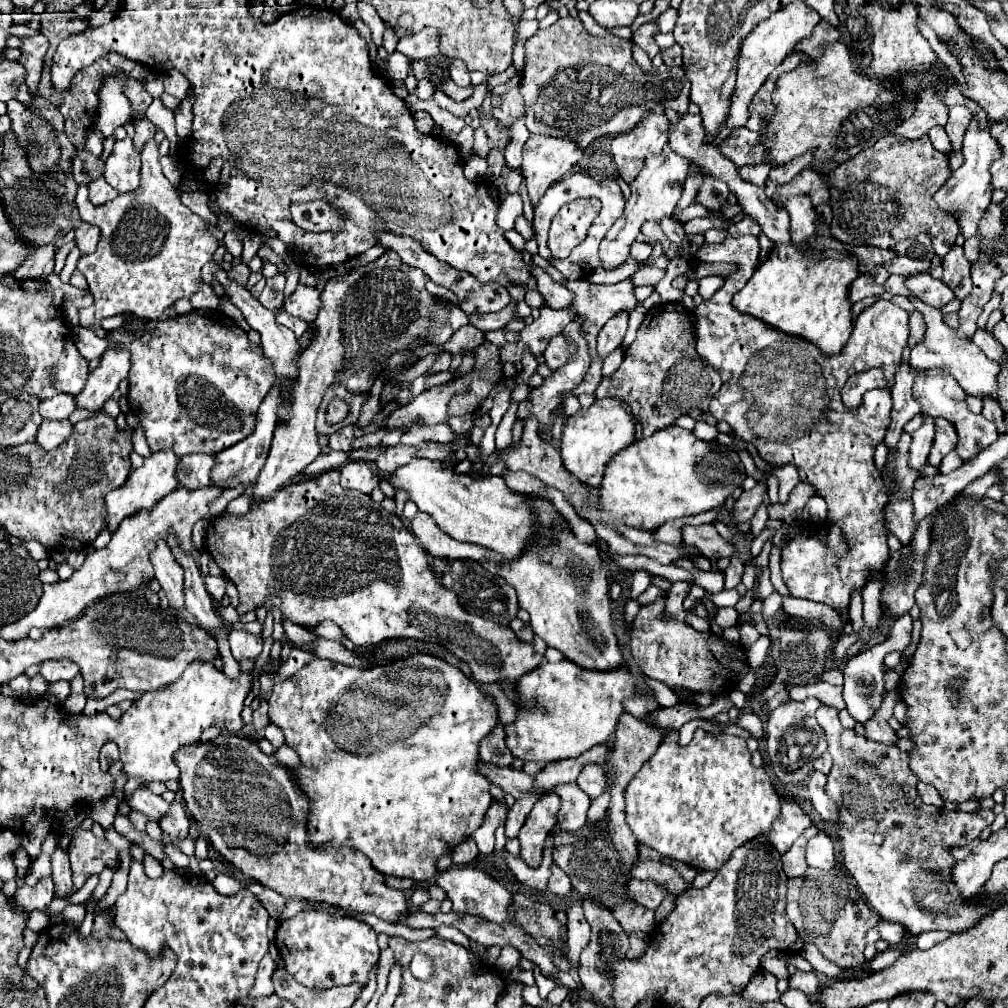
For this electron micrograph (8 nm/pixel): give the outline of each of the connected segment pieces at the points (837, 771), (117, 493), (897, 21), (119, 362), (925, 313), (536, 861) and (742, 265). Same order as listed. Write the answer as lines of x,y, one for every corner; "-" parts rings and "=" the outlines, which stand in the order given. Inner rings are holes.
822,703
816,711
816,717
826,733
828,749
834,759
826,791
840,809
838,837
842,841
842,859
846,869
854,877
862,897
872,909
878,911
882,921
900,923
910,937
918,937
922,931
932,929
966,931
968,927
974,927
980,917
992,909
992,901
980,897
968,899
960,895
956,883
952,883
952,867
956,865
956,859
952,857
950,849
962,845
958,841
972,841
974,837
978,837
980,831
994,821
994,811
978,809
974,813
966,813
924,805
916,793
918,779
908,767
908,751
902,751
896,745
868,741
856,731
844,729
838,713
838,709
=
160,451
160,453
152,453
150,457
144,459
144,465
138,469
132,469
126,483
114,491
110,491
106,495
106,507
108,507
108,525
110,531
116,531
118,523
130,515
134,515
136,511
142,509
150,509
154,507
156,501
160,501
164,495
176,491
180,487
178,475
176,475
176,467
178,467
180,457
174,451
=
864,3
862,7
858,7
858,13
862,17
868,19
868,23
874,29
874,41
872,41
872,65
870,65
870,73
880,77
880,79
888,79
888,81
896,81
900,77
898,71
920,71
920,73
932,73
932,65
940,63
938,55
932,51
930,43
922,37
920,29
916,27
918,21
918,5
916,3
904,3
900,7
892,7
892,11
888,11
888,7
880,7
880,3
876,3
876,7
872,7
872,3
=
108,349
100,365
88,375
84,389
76,395
78,407
96,411
118,391
118,383
130,371
130,355
124,349
=
914,301
914,307
922,313
924,323
926,323
926,333
922,343
918,343
916,347
912,347
910,353
910,365
912,369
932,369
932,367
944,367
944,371
948,371
966,393
972,393
976,397
992,397
996,399
996,375
1000,371
1000,365
994,363
992,359
988,359
982,349
972,341
972,339
960,339
960,335
956,335
956,329
948,327
944,323
944,315
940,309
936,307
928,307
922,301
=
546,795
536,801
534,809
528,815
528,821
518,833
518,841
522,847
522,859
530,867
538,867
542,863
542,849
546,835
556,827
556,813
558,813
558,797
=
728,233
728,239
722,243
704,243
692,255
690,261
702,263
734,263
738,271
724,277
722,289
704,305
694,309
696,317
696,351
720,373
722,387
710,401
710,413
718,421
726,421
736,437
752,443
758,449
758,455
770,465
786,465
796,463
802,481
808,481
816,487
816,493
822,495
828,503
828,517
824,521
824,529
828,531
828,543
820,543
814,539
816,529
810,535
790,541
782,547
782,577
788,585
790,593
800,599
820,601
830,605
836,611
848,607
850,593
854,589
862,589
866,579
870,577
872,569
882,569
886,563
890,549
886,545
888,531
884,529
880,517
882,509
888,503
888,491
882,483
882,473
874,467
874,449
878,443
884,441
884,435
890,427
890,411
892,411
892,397
890,387
896,375
896,367
900,367
902,351
908,345
910,325
908,313
894,305
892,301
876,301
872,307
864,309
856,321
854,331
848,343
842,347
838,355
824,355
812,341
806,341
798,335
784,335
768,327
768,323
760,323
752,319
752,315
744,315
732,307
732,297
738,293
746,281
752,277
760,257
760,243
756,235
740,235
734,237
-
878,367
884,371
888,379
888,389
866,391
864,401
858,409
848,409
840,399
840,389
848,381
850,375
868,371

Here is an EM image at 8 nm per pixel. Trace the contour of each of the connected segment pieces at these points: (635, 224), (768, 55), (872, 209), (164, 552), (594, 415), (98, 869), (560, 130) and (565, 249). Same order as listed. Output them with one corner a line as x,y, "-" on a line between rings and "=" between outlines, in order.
668,143
664,145
664,151
660,151
660,155
648,155
648,159
644,161
644,169
630,183
632,195
626,201
626,209
624,209
622,217
616,219
616,223
610,227
604,241
600,243
600,259
602,259
604,269
614,269
614,267
618,267
620,263
626,261
628,249
636,241
644,221
648,221
648,219
660,221
662,217
672,215
672,211
674,211
674,207
676,207
676,203
682,195
684,179
688,175
688,169
690,169
690,161
676,155
676,151
670,151
=
794,1
788,7
782,7
780,11
776,11
770,19
764,19
762,23
758,23
758,27
744,39
740,61
738,61
738,81
736,81
736,89
734,89
732,105
730,105
730,119
728,119
730,127
742,127
748,121
748,105
752,97
764,85
768,75
790,55
792,49
796,49
796,43
812,35
816,23
820,23
820,15
816,15
816,11
812,11
808,5
=
886,135
876,141
872,149
864,149
852,159
838,165
838,169
830,171
830,201
834,209
834,219
830,223
830,231
836,239
846,245
874,245
874,247
894,247
900,239
910,235
918,235
928,231
932,235
932,245
936,255
944,257
948,247
956,241
960,225
956,223
956,215
946,215
940,211
934,201
934,193
944,185
950,175
948,155
936,151
928,137
920,139
898,139
896,135
=
160,541
158,547
150,553
152,565
154,565
154,577
158,579
160,587
166,591
166,597
170,601
172,609
186,609
184,605
184,571
172,557
170,547
=
616,397
596,399
588,409
580,409
576,415
566,419
562,441
560,441
562,463
582,483
596,487
604,479
604,469
608,461
622,449
630,447
634,443
634,435
636,435
634,415
628,407
624,407
622,399
=
78,831
70,843
70,863
72,863
72,881
78,891
92,873
102,873
104,865
118,867
118,851
102,839
96,839
92,831
=
558,19
526,41
526,63
520,93
526,101
530,133
570,137
582,149
602,135
630,131
656,105
688,113
690,87
682,67
662,75
644,73
632,57
632,41
620,37
592,37
580,19
=
594,197
574,199
566,203
551,222
548,248
554,259
566,259
570,251
586,239
592,219
600,211
600,201

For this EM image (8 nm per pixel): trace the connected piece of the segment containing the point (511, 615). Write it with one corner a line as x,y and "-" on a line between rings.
458,559
452,561
448,565
448,569
444,571
442,577
442,585
456,591
460,605
474,615
480,615
484,619
492,619
494,623
500,623
502,627
510,627
510,623
516,619
518,615
518,599
516,599
516,591
500,577
500,575
492,575
490,571
486,571
484,567
480,567
476,561
470,559

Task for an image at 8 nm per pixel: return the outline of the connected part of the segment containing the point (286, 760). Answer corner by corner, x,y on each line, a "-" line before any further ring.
282,745
276,751
276,759
278,759
278,763
282,763
282,765
286,765
290,769
300,767
300,757
296,757
296,751
292,751
292,747
288,747
288,745

